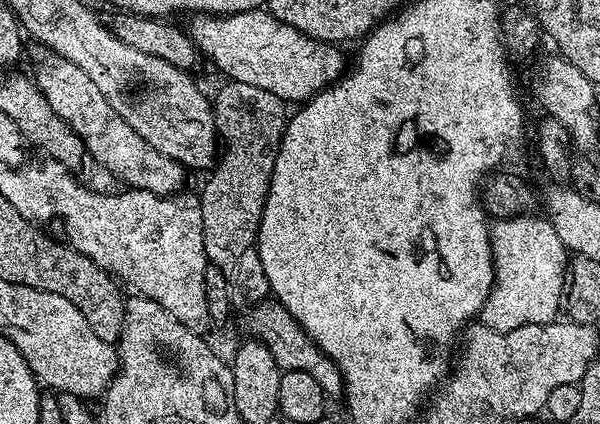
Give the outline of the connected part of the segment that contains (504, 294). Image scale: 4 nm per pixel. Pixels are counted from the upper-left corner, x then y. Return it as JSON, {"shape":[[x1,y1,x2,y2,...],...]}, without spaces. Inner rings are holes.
{"shape":[[535,216,505,217,490,226,491,253,495,257,495,287,479,312,478,320,493,331,513,331,528,321,546,323,560,316,569,268,569,250,561,243,557,231,553,231,551,222,542,216]]}

